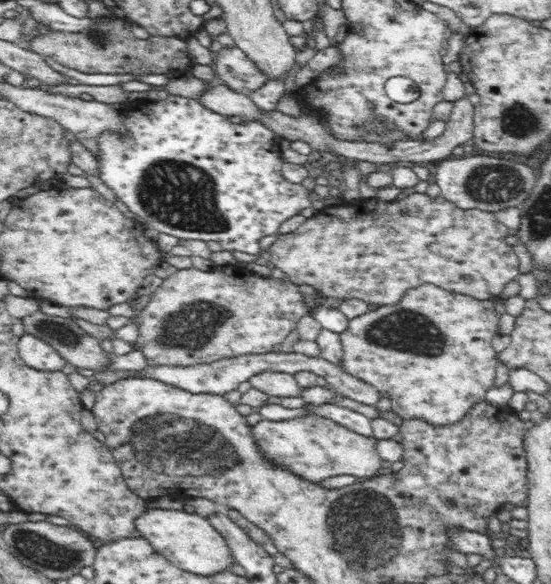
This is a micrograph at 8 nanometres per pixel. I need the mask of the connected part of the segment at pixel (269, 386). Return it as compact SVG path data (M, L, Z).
M265 371L248 380L251 387L269 396L300 396L304 389L297 382L294 374Z

